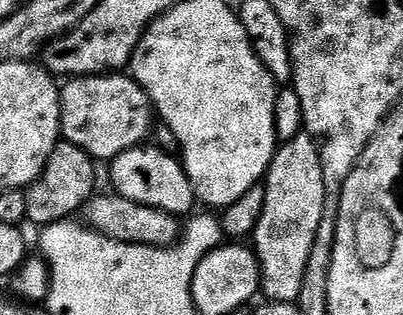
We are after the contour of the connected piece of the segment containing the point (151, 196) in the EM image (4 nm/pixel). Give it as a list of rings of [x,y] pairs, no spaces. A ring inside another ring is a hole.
[[[156,145],[129,147],[114,156],[108,167],[109,179],[113,182],[112,190],[131,201],[139,201],[139,205],[163,209],[178,217],[184,217],[192,207],[195,207],[191,181],[184,167],[170,152],[162,151]]]

